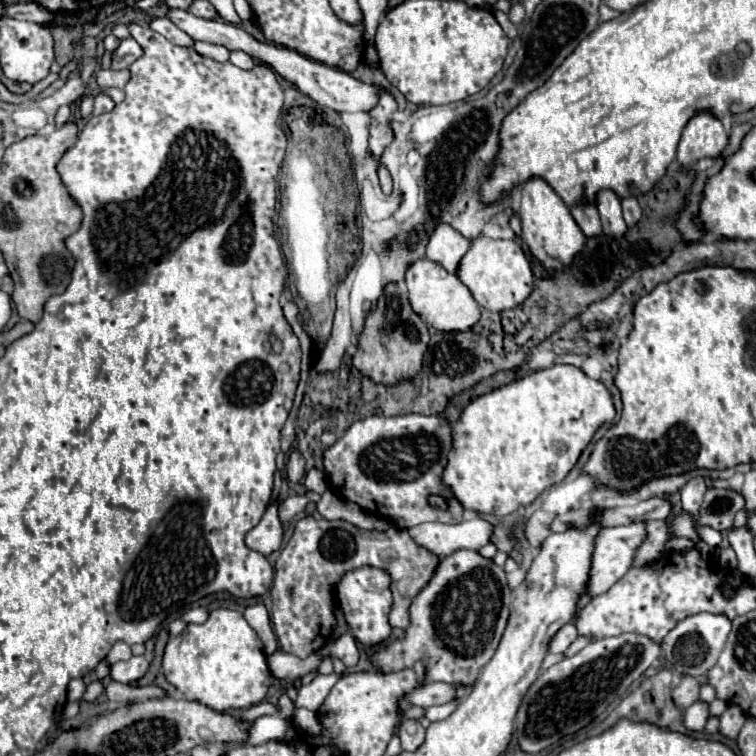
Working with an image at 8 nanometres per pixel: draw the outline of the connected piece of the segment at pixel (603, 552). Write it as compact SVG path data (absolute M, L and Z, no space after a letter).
M632 522L628 526L600 530L592 558L588 586L590 596L604 594L632 568L634 554L638 546L644 542L644 538L646 538L644 522Z

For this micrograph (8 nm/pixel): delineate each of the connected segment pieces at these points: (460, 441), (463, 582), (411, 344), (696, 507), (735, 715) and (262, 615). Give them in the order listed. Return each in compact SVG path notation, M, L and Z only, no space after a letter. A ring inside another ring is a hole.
M552 364L550 368L544 368L544 370L538 370L538 372L532 372L520 380L514 380L506 386L500 386L488 394L482 394L478 398L474 398L460 414L460 418L452 424L452 448L450 454L448 454L448 464L444 466L444 472L442 472L442 482L448 486L450 494L462 504L464 510L474 510L476 514L494 514L494 516L506 516L506 514L512 514L516 512L520 506L528 506L532 504L548 486L552 484L558 484L566 478L566 474L574 468L574 464L578 462L580 454L584 452L584 448L590 444L594 432L606 424L606 422L612 422L616 416L616 410L614 410L614 404L612 404L612 396L608 392L608 388L600 382L600 380L594 380L590 376L586 376L580 368L576 366L570 366L570 364Z
M458 550L446 558L440 558L434 576L412 600L410 604L412 626L404 630L402 638L396 638L386 646L382 646L378 652L372 652L368 656L370 664L378 668L382 674L390 674L404 668L412 668L414 662L422 660L424 662L422 684L446 682L454 686L474 686L482 666L488 664L488 660L494 656L500 644L510 614L510 602L512 602L512 592L506 580L506 572L500 566L496 566L492 560L480 556L476 550Z
M392 282L384 288L382 298L376 308L364 318L364 328L358 338L358 350L352 358L352 364L374 382L398 384L400 380L410 380L418 374L422 358L428 346L430 334L422 318L410 308L404 282ZM402 318L404 318L404 336L402 336Z
M698 476L698 478L692 478L682 490L682 508L686 510L686 514L692 518L692 520L698 520L698 512L700 512L702 498L704 498L704 492L706 492L706 482Z
M730 704L726 708L726 712L720 716L720 732L728 738L736 738L745 721L746 714L742 712L742 708L736 704Z
M256 602L256 604L252 604L252 606L248 606L248 608L244 610L244 616L246 616L248 624L250 624L250 626L256 630L256 634L260 636L266 654L272 654L272 652L278 648L278 644L276 644L276 636L274 636L274 632L272 632L272 626L270 626L270 616L268 616L266 606L264 606L262 602Z

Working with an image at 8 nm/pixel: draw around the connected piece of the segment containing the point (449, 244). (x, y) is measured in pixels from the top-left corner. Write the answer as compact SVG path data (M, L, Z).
M440 222L432 230L430 240L426 244L426 258L442 264L448 272L454 274L462 254L466 254L468 248L470 248L470 240L468 238L464 238L450 224Z

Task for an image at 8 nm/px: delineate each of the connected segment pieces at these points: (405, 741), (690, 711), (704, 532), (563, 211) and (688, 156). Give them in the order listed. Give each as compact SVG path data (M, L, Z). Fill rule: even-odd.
M418 720L402 722L400 732L398 732L398 736L402 740L402 750L404 752L418 750L422 746L422 742L424 742L424 734L426 734L426 730L422 728L422 724Z
M696 700L690 708L686 708L684 710L684 724L686 724L686 728L700 732L706 726L706 720L710 716L708 708L710 708L708 702L702 702L702 700Z
M696 526L696 532L698 532L698 536L700 536L708 546L712 546L712 548L716 548L716 546L722 542L722 534L720 534L718 530L710 528L710 526Z
M530 178L522 184L522 204L518 216L522 220L522 240L528 242L532 256L536 256L544 266L554 266L556 270L558 266L566 266L566 262L570 262L570 258L574 258L586 242L586 236L570 214L570 208L542 178Z
M702 110L686 124L680 144L678 144L678 162L682 168L690 170L702 158L716 158L728 144L728 134L722 122L710 112Z

